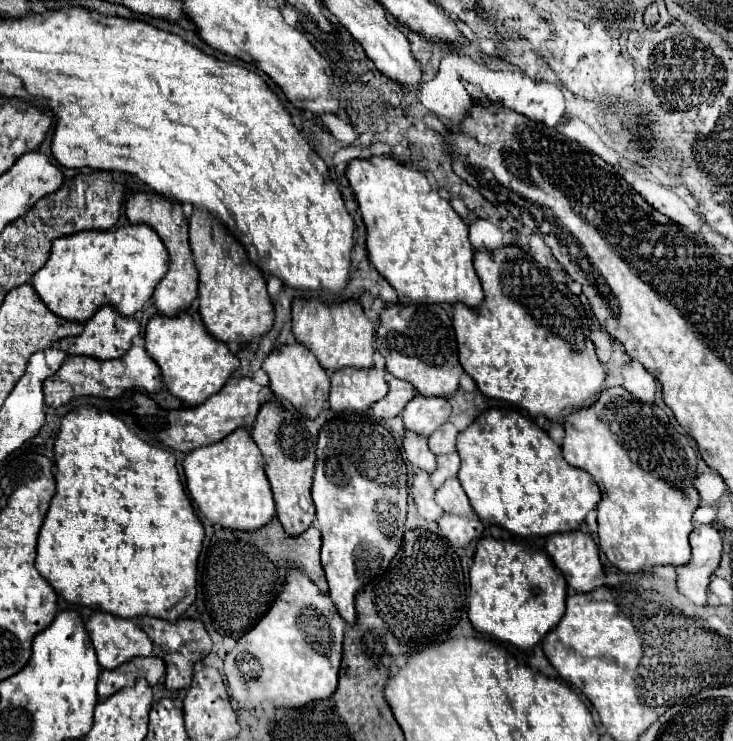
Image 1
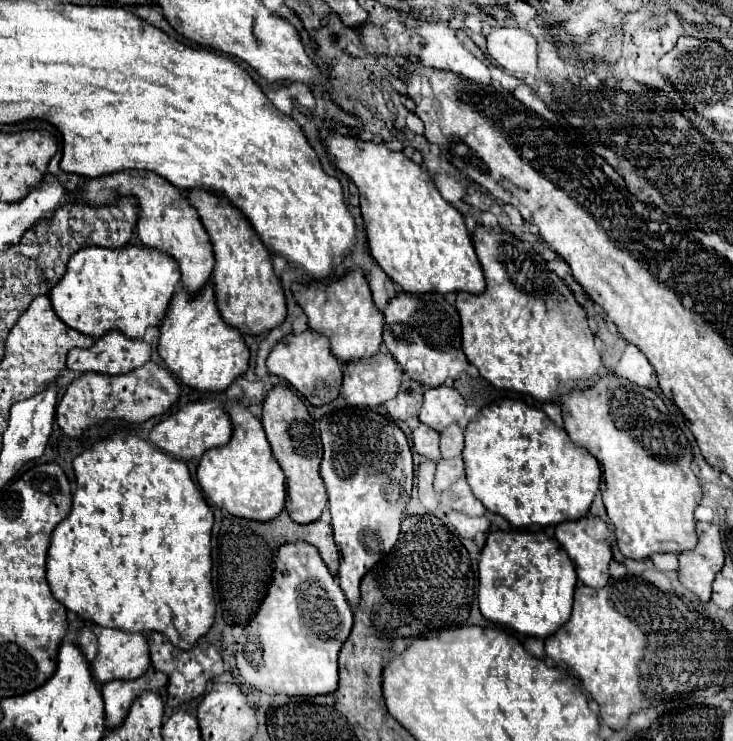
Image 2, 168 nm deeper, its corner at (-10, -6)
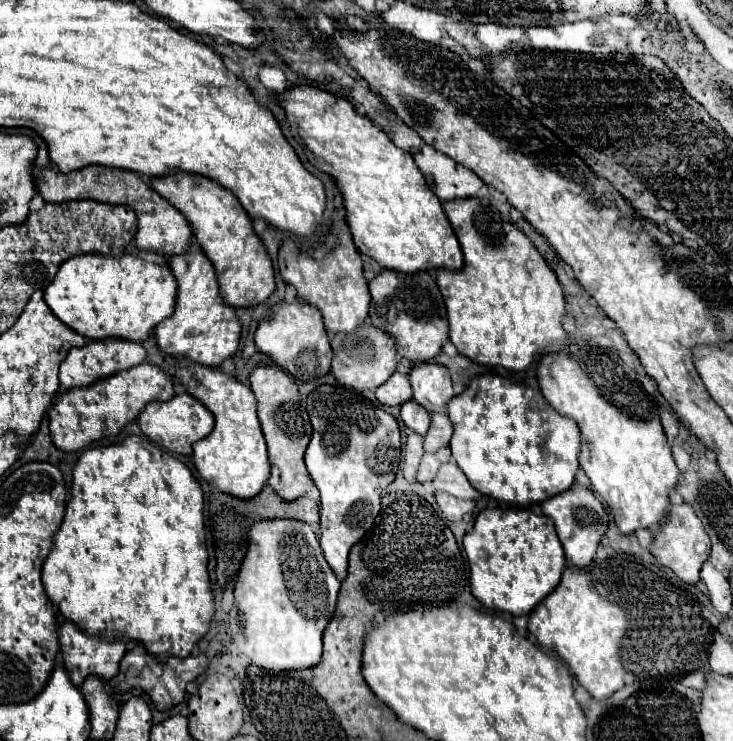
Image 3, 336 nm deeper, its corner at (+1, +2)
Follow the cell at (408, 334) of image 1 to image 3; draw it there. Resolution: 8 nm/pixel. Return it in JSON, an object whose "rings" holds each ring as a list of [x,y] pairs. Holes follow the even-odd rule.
{"rings":[[[381,270],[371,282],[371,308],[369,318],[373,326],[389,332],[397,342],[397,352],[411,362],[427,362],[441,352],[443,342],[449,338],[447,312],[443,296],[429,272],[397,274],[395,270]]]}

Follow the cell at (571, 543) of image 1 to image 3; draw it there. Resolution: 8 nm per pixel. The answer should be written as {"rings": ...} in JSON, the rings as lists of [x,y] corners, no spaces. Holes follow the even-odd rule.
{"rings":[[[575,482],[569,490],[565,490],[565,494],[557,494],[557,498],[547,498],[543,502],[543,512],[545,516],[553,518],[569,564],[577,568],[585,568],[593,560],[599,540],[607,532],[607,524],[609,524],[609,516],[601,500],[587,486]]]}

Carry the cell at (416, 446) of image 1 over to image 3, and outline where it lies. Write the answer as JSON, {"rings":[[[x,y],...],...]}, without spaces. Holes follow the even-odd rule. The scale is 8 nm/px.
{"rings":[[[409,400],[401,406],[401,420],[405,422],[405,426],[409,426],[413,432],[417,434],[427,434],[429,430],[429,422],[431,416],[423,406],[417,406],[417,402]]]}

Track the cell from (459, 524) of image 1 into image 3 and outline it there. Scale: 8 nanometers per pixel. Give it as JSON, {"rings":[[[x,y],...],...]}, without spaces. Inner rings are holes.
{"rings":[[[435,492],[435,498],[437,498],[437,504],[439,504],[439,510],[451,522],[461,520],[463,514],[475,510],[473,500],[459,500],[459,498],[453,498],[451,494],[445,494],[445,492]]]}

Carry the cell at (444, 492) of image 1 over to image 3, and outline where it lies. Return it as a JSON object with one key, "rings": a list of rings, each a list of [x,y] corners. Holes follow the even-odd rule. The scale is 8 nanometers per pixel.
{"rings":[[[449,460],[449,462],[445,462],[445,464],[439,468],[433,484],[435,484],[437,490],[449,492],[449,494],[453,494],[453,496],[457,496],[457,498],[477,500],[477,498],[481,496],[481,494],[469,484],[467,476],[455,466],[455,460]]]}

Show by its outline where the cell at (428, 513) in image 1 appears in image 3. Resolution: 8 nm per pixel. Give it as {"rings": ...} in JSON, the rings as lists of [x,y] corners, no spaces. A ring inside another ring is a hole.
{"rings":[[[411,432],[411,434],[407,436],[407,442],[405,442],[403,470],[417,470],[421,456],[423,456],[423,436]]]}

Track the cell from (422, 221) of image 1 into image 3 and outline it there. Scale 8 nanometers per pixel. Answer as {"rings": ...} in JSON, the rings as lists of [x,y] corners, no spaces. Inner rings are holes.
{"rings":[[[293,86],[277,96],[291,122],[297,124],[299,138],[305,144],[307,160],[317,168],[335,178],[343,196],[345,220],[349,224],[353,242],[361,254],[377,260],[383,268],[397,272],[419,272],[427,268],[449,268],[459,270],[463,266],[463,252],[453,234],[453,228],[443,212],[439,198],[429,190],[421,170],[413,156],[397,148],[391,138],[377,128],[367,116],[359,116],[355,106],[345,98],[337,98],[325,90],[313,86]]]}

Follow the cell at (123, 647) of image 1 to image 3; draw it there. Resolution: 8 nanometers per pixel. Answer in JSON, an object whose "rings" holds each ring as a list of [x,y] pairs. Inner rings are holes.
{"rings":[[[65,622],[59,630],[59,644],[61,644],[61,656],[63,656],[63,664],[65,670],[69,672],[69,680],[75,686],[81,686],[81,682],[87,676],[97,676],[101,680],[111,680],[113,676],[119,674],[119,662],[125,656],[129,642],[127,640],[113,640],[113,642],[105,642],[105,640],[97,640],[91,638],[87,634],[83,634],[73,622]]]}

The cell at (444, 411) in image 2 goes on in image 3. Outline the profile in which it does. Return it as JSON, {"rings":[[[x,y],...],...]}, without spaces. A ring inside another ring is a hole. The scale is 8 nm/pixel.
{"rings":[[[425,362],[417,364],[409,372],[409,382],[413,388],[413,400],[429,412],[439,412],[455,396],[451,376],[447,366]]]}

